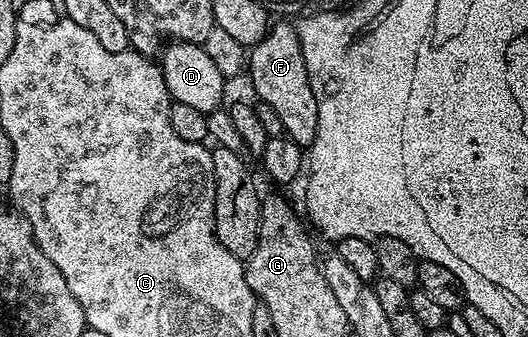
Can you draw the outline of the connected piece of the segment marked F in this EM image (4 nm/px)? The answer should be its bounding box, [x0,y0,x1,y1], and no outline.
[248,24,320,147]

